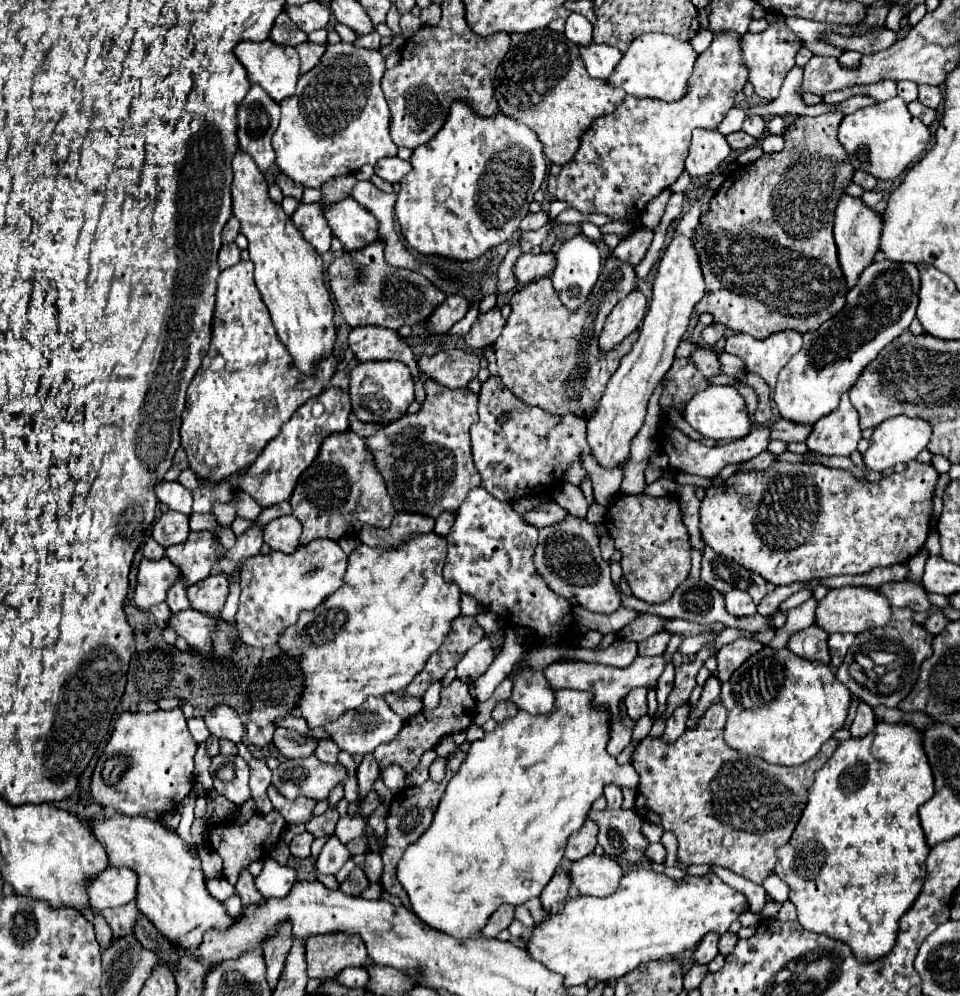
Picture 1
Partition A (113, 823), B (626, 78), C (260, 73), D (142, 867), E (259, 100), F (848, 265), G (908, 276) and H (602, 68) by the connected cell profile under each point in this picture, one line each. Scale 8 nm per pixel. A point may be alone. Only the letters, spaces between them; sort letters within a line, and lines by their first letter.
A D
B
C
E
F
G
H

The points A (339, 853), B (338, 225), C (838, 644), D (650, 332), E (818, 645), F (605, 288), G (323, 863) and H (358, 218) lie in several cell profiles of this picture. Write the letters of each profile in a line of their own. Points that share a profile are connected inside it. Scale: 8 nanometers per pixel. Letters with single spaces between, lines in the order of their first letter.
A G
B H
C
D
E
F

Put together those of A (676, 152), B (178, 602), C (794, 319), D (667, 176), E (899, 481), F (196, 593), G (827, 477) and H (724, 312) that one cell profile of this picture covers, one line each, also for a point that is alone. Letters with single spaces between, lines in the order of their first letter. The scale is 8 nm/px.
A D
B
C H
E G
F

